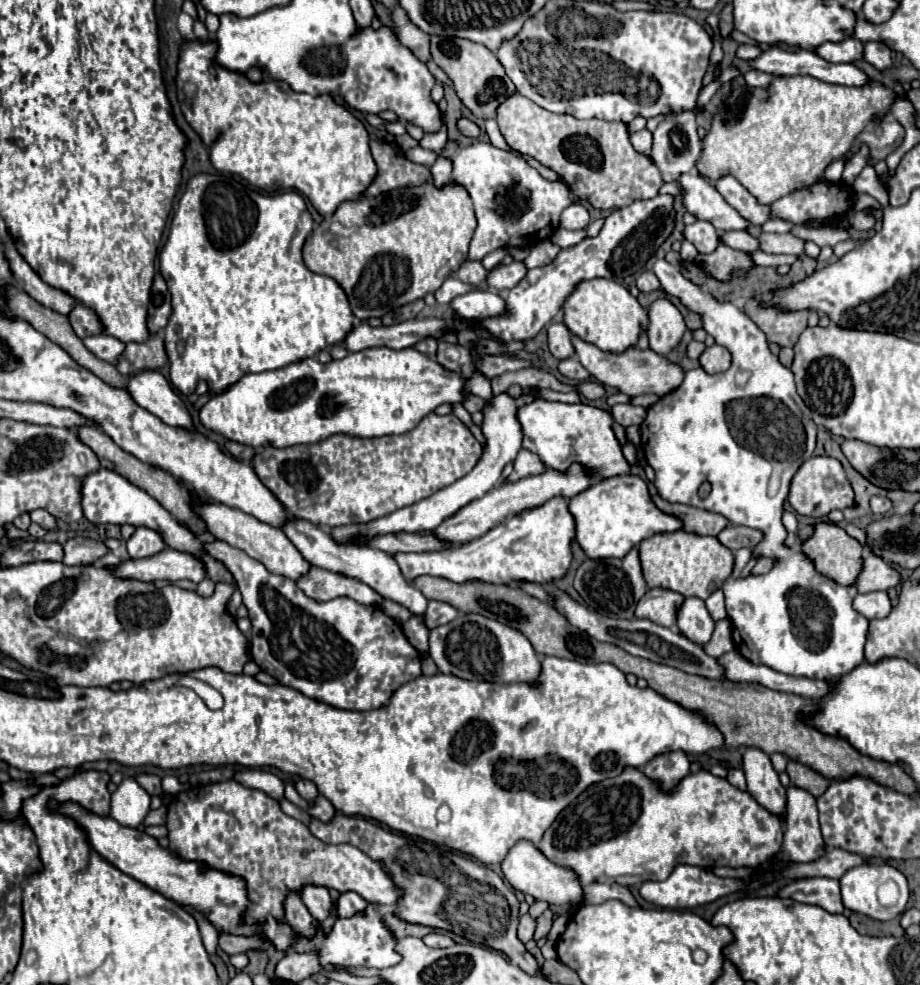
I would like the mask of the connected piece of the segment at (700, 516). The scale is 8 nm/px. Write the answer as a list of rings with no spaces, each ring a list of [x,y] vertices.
[[[648,484],[650,490],[650,498],[652,502],[666,514],[672,514],[676,518],[682,520],[682,530],[686,532],[694,532],[698,536],[716,536],[720,530],[724,530],[728,526],[728,520],[720,514],[714,512],[706,512],[694,506],[686,506],[686,504],[670,504],[664,498],[658,496],[656,488],[652,484]]]

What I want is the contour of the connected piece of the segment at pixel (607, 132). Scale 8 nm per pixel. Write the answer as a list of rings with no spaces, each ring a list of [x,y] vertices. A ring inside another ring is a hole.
[[[516,94],[508,98],[498,108],[496,118],[502,136],[510,144],[512,150],[534,156],[540,164],[558,172],[576,192],[576,196],[584,202],[590,202],[598,210],[620,208],[620,190],[634,190],[634,186],[644,188],[644,198],[654,198],[658,188],[662,186],[662,176],[650,158],[638,154],[628,142],[628,128],[624,122],[606,122],[606,120],[578,120],[568,114],[554,114],[532,100]],[[598,156],[630,156],[634,162],[622,166],[618,180],[600,182],[600,166]],[[614,184],[614,186],[612,186]]]

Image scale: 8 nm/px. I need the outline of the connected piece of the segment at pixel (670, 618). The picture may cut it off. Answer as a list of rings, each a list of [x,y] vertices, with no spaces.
[[[650,588],[636,604],[634,616],[638,620],[650,620],[654,624],[670,628],[676,624],[676,612],[682,606],[682,602],[684,596],[678,592],[664,588]]]

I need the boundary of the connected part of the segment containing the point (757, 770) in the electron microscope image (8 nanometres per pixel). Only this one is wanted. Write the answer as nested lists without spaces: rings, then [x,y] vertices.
[[[758,748],[744,752],[744,774],[750,796],[778,818],[786,816],[786,790],[772,768],[770,756]]]

